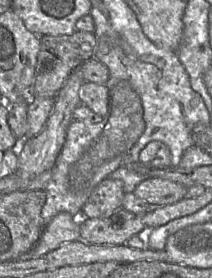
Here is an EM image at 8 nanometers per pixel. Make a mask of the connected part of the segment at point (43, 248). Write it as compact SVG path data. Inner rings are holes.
M67 212L58 213L46 223L37 243L16 260L39 258L60 245L75 240L80 240L80 220Z

